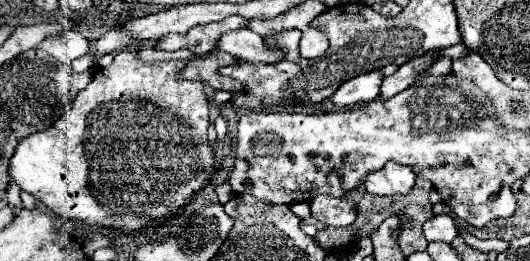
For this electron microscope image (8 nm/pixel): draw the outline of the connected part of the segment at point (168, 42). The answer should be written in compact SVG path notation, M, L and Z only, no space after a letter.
M230 16L230 18L220 20L220 22L210 22L210 24L194 26L188 34L164 36L158 42L158 48L170 50L170 52L186 48L186 50L192 50L194 54L206 54L206 52L210 52L216 46L216 40L222 34L232 32L232 30L240 30L242 26L248 26L246 22L248 20L242 20L240 16Z

